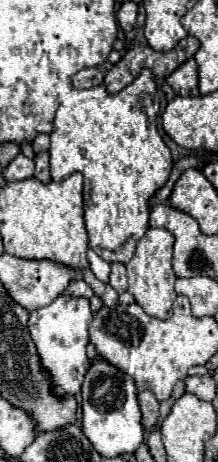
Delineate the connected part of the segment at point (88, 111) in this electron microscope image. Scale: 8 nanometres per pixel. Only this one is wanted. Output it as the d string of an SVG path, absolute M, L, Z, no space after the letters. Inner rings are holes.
M148 69L126 85L118 95L106 93L104 87L92 89L72 89L64 103L60 103L54 121L54 133L50 135L50 173L52 181L62 181L64 177L80 171L84 175L84 209L86 209L86 231L90 237L90 249L94 249L108 263L128 263L132 259L138 239L148 229L150 199L168 181L172 171L172 155L164 145L156 129L158 117L158 95L156 83Z

